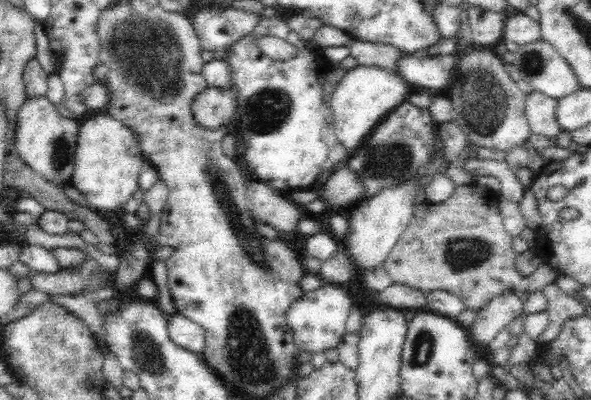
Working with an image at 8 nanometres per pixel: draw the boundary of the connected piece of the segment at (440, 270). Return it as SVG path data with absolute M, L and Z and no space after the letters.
M475 183L456 185L452 196L444 202L432 204L421 198L414 206L413 217L406 230L398 238L394 248L388 252L383 270L395 284L402 284L425 293L446 290L456 294L462 298L466 309L472 310L482 309L492 298L508 289L514 289L518 294L528 290L531 294L535 290L548 287L548 284L553 284L558 273L547 263L542 264L529 278L520 277L520 273L516 273L516 253L512 249L513 237L506 231L498 210L499 195L500 193Z

